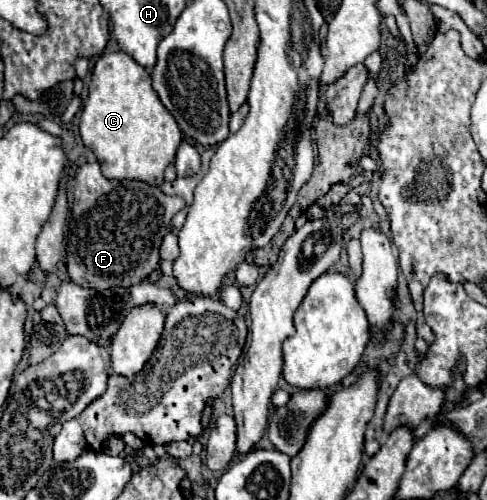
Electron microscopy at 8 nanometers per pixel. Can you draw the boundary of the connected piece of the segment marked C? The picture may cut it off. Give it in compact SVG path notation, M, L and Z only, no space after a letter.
M104 53L92 69L88 99L80 115L80 137L96 155L104 177L138 179L150 185L164 181L164 169L176 157L182 133L152 91L152 79L128 53Z

